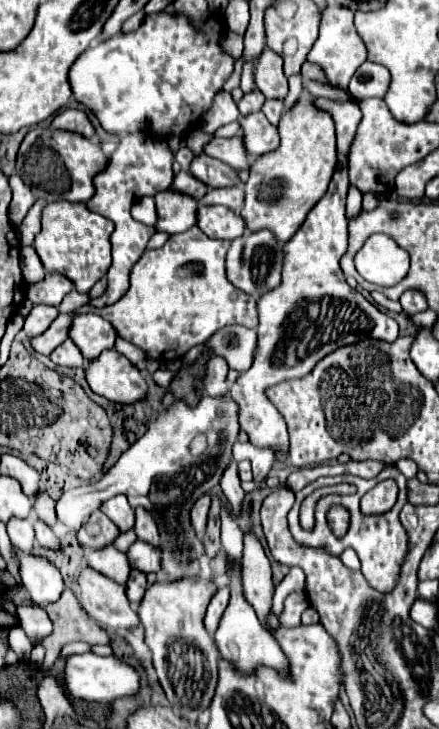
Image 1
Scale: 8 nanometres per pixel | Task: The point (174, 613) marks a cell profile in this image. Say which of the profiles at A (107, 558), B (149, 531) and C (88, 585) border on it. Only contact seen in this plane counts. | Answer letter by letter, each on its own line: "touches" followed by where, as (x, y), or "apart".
A: apart
B: apart
C: touches (137, 615)

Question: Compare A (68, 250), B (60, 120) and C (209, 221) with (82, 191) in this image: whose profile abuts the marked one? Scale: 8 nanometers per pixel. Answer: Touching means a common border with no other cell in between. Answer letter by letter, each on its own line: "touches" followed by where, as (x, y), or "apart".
A: touches (66, 201)
B: touches (73, 132)
C: apart

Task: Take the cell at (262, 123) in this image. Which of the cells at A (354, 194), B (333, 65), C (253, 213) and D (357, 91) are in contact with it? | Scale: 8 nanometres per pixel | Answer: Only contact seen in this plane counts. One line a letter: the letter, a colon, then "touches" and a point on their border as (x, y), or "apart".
A: apart
B: apart
C: touches (277, 145)
D: apart

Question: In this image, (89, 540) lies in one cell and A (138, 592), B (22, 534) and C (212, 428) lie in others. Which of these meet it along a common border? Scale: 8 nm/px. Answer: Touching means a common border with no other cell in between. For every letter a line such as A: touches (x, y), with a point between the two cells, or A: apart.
A: apart
B: apart
C: touches (89, 515)

